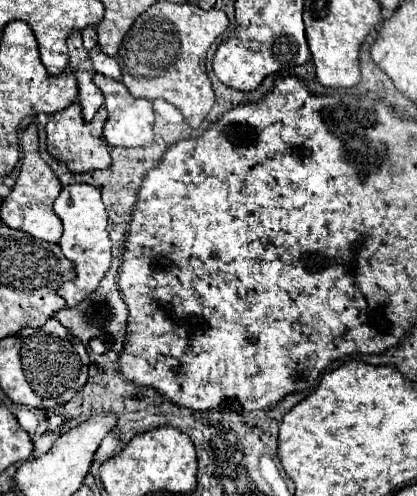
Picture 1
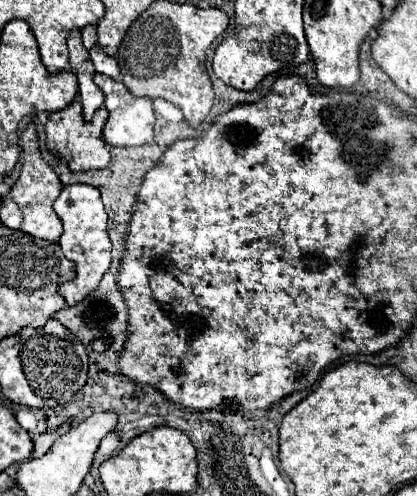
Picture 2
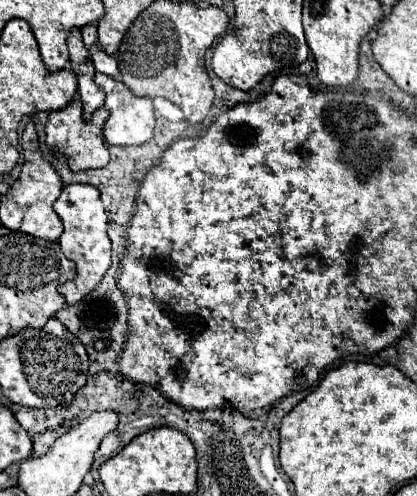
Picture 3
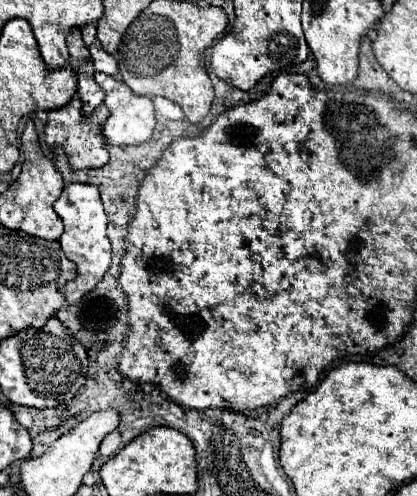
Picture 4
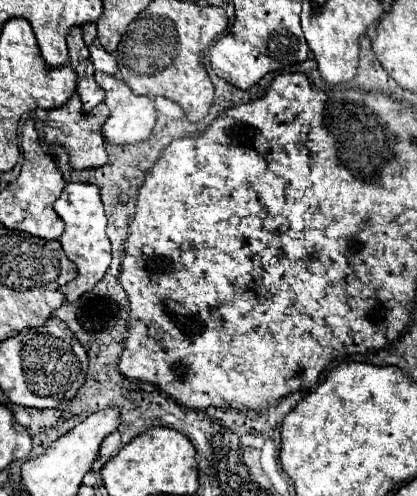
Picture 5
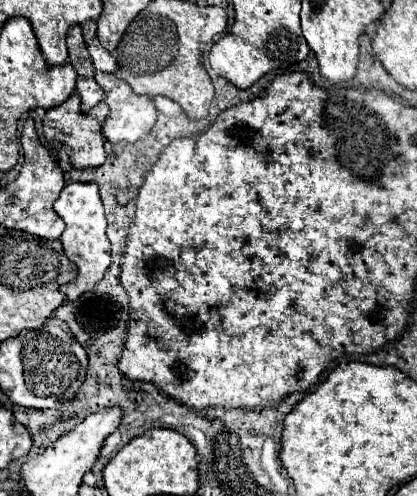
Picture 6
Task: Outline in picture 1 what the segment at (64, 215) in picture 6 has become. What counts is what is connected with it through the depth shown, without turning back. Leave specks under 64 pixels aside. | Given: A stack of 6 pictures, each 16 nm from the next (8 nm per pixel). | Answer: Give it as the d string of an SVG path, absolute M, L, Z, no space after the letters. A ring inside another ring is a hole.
M70 184L64 186L60 196L54 202L54 212L64 224L64 234L60 238L60 248L62 254L76 264L76 278L72 282L64 282L58 292L66 300L68 306L76 306L84 298L88 298L100 284L102 276L108 272L111 266L112 242L106 230L106 220L108 214L104 210L100 190L90 186L90 184Z

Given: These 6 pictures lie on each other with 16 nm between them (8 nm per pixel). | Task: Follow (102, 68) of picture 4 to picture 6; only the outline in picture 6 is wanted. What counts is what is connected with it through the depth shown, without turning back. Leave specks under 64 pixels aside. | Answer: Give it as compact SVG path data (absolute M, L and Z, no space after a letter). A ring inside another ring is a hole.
M96 36L88 44L88 52L92 56L92 62L94 62L96 70L102 70L102 72L116 72L118 70L114 56L108 50L102 48L102 44L100 44L100 40Z

